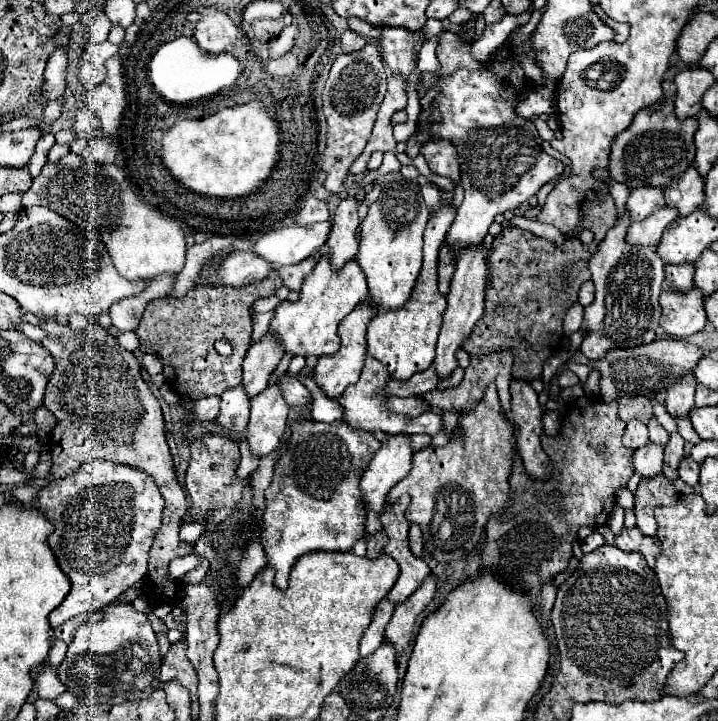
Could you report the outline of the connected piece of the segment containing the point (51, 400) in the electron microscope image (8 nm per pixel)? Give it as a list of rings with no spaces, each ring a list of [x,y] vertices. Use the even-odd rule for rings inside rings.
[[[42,320],[40,328],[48,334],[42,344],[52,352],[56,362],[56,370],[46,386],[44,396],[44,406],[58,420],[50,438],[50,476],[64,478],[78,470],[78,466],[82,466],[86,460],[102,458],[120,464],[132,464],[140,470],[146,470],[154,478],[166,500],[166,506],[162,512],[162,530],[156,534],[150,548],[148,576],[142,582],[144,594],[152,604],[158,606],[170,602],[178,596],[180,586],[170,582],[166,574],[168,564],[182,554],[190,554],[192,546],[178,538],[188,502],[182,486],[176,480],[160,402],[152,394],[150,386],[142,380],[140,362],[136,356],[122,348],[116,338],[96,320],[90,322],[84,330],[70,330],[68,324],[48,320]]]

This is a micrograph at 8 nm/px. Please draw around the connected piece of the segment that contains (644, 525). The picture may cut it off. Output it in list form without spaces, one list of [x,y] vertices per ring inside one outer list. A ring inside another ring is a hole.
[[[658,474],[654,478],[642,478],[634,492],[634,512],[638,518],[638,528],[646,536],[656,534],[656,518],[654,510],[658,506],[672,506],[678,500],[678,490],[664,476]]]

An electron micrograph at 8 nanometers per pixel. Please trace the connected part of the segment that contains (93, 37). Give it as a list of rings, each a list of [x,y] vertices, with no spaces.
[[[98,12],[94,16],[94,20],[92,20],[92,24],[88,26],[88,30],[90,30],[90,42],[94,42],[94,44],[104,42],[108,38],[110,28],[112,28],[112,24],[110,24],[110,20],[106,20],[106,14]]]

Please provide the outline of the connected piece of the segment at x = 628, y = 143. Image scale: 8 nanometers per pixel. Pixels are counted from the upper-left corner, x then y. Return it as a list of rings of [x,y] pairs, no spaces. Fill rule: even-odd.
[[[666,96],[660,104],[652,108],[642,108],[636,112],[632,124],[620,132],[612,142],[608,172],[616,182],[628,188],[638,186],[668,186],[674,176],[682,174],[694,160],[694,132],[698,128],[696,118],[676,118],[674,98]]]

